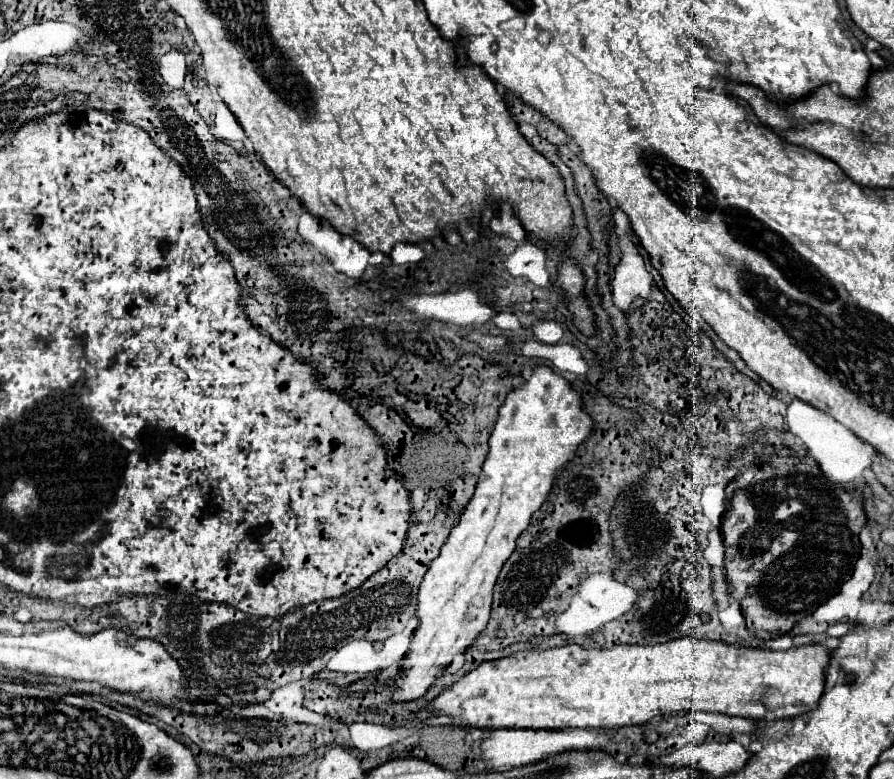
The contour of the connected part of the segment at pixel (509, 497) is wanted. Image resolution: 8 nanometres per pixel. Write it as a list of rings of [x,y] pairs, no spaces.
[[[538,366],[526,384],[508,394],[506,402],[500,406],[500,416],[490,436],[490,454],[484,462],[484,476],[480,478],[478,488],[468,502],[470,506],[466,506],[458,526],[452,528],[448,542],[442,546],[440,556],[430,564],[420,584],[416,606],[418,626],[406,652],[406,660],[400,666],[398,678],[402,682],[396,682],[398,688],[392,694],[392,702],[410,702],[422,698],[434,684],[438,672],[450,666],[456,654],[470,648],[486,628],[492,606],[492,588],[502,564],[514,552],[516,538],[528,528],[532,514],[544,504],[556,472],[574,458],[578,444],[588,438],[590,426],[592,420],[584,412],[580,396],[560,374],[554,374],[550,366]]]

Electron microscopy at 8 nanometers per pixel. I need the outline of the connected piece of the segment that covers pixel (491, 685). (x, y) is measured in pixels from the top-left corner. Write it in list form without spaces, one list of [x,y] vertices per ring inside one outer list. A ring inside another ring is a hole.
[[[678,638],[666,644],[656,644],[656,646],[628,646],[628,644],[618,644],[612,648],[582,648],[576,644],[568,644],[562,648],[550,648],[542,652],[516,652],[510,654],[502,660],[494,662],[484,662],[476,670],[468,672],[462,676],[452,688],[444,690],[434,702],[432,710],[436,714],[446,714],[446,716],[458,716],[460,720],[468,722],[470,726],[476,728],[622,728],[622,726],[636,726],[644,724],[656,716],[666,716],[672,712],[682,712],[682,710],[704,710],[704,712],[718,712],[718,714],[728,714],[728,716],[742,716],[742,718],[752,718],[752,720],[778,720],[778,718],[794,718],[804,712],[810,712],[818,706],[820,694],[824,690],[824,670],[828,666],[830,652],[824,646],[800,646],[800,648],[790,648],[784,652],[772,652],[772,650],[754,650],[754,648],[742,648],[742,646],[732,646],[726,642],[712,642],[712,640],[700,640],[700,638]]]

